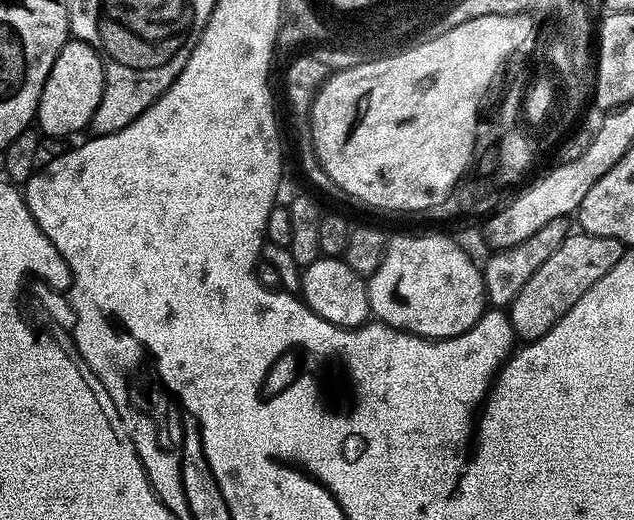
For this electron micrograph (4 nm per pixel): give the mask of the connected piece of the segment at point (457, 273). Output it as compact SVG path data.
M409 233L403 234L402 237L390 236L385 246L382 261L379 263L378 269L368 278L367 284L369 287L369 311L380 324L389 325L393 329L403 329L406 333L415 333L418 337L426 339L440 339L442 337L463 335L468 329L475 327L475 323L480 319L481 314L484 313L487 308L485 299L485 278L482 270L479 268L478 262L465 254L452 236L444 237L441 233L421 233L418 237L412 237Z

